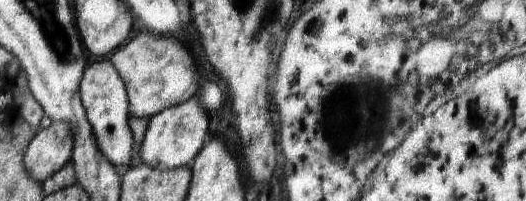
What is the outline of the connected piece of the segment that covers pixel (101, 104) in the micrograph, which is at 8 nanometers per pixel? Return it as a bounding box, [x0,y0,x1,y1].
[78,60,135,171]

